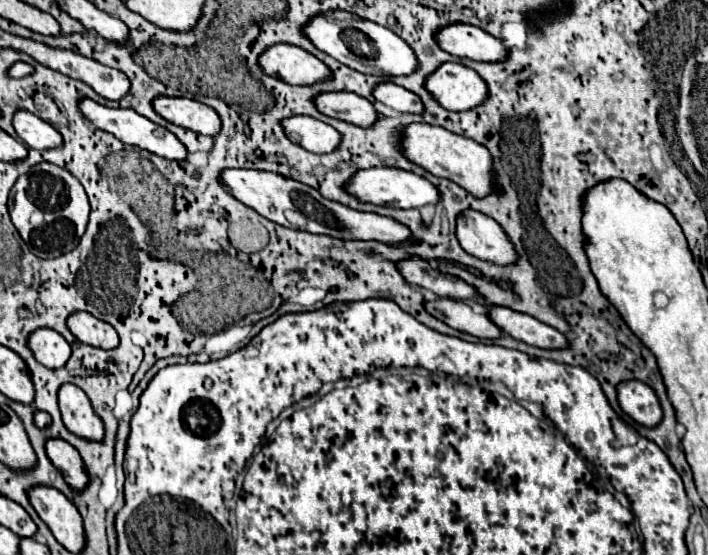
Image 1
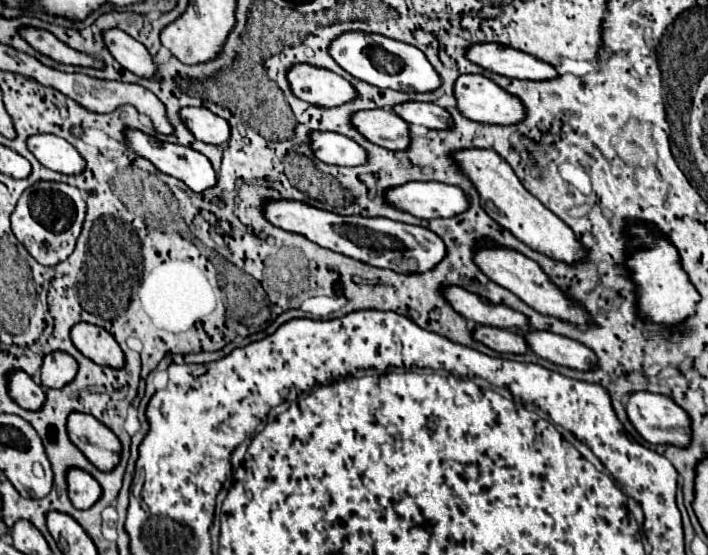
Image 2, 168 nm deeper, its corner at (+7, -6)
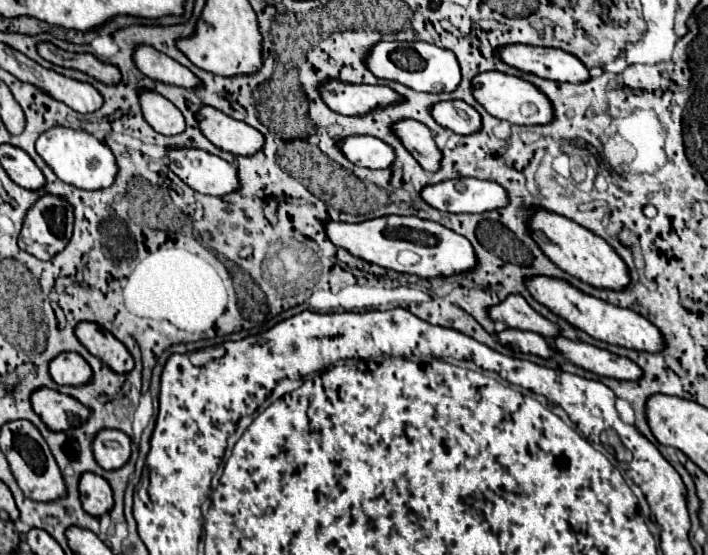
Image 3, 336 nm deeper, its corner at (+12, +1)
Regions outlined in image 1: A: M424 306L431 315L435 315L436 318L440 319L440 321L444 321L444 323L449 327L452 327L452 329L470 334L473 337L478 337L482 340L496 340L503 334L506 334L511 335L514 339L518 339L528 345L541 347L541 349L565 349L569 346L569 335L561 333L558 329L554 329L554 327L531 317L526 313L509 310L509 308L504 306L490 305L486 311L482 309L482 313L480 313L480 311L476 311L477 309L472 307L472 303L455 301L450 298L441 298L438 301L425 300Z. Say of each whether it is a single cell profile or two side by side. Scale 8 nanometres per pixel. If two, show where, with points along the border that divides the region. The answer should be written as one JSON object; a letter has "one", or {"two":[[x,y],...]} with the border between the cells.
{"A":{"two":[[487,309],[489,318],[503,333]]}}

